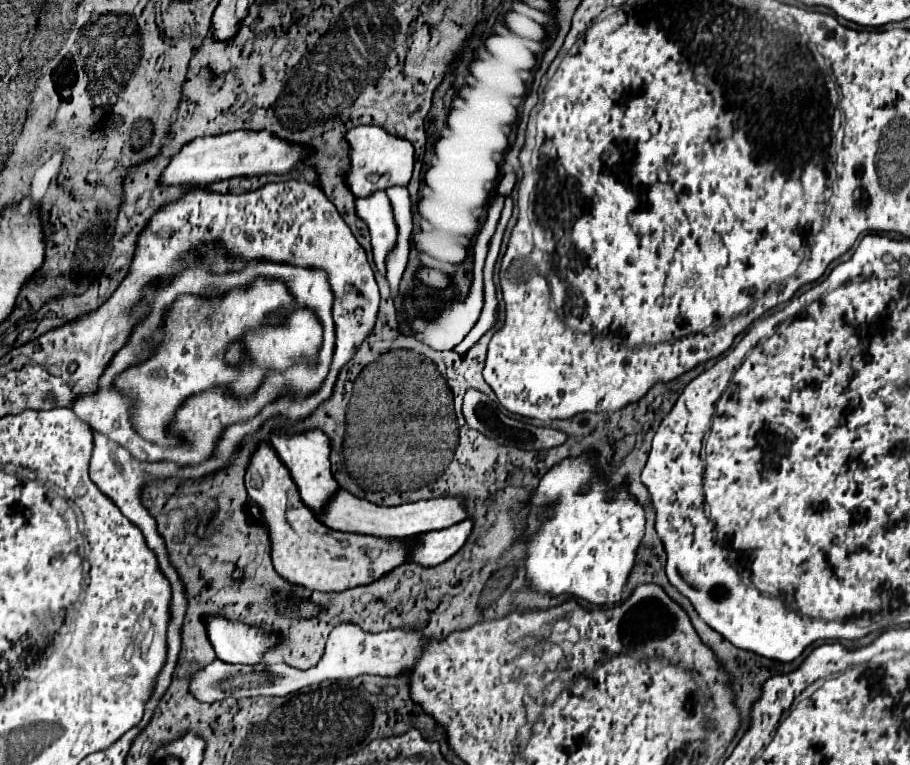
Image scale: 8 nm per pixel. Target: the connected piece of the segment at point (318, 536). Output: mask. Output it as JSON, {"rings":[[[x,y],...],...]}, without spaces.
{"rings":[[[268,442],[258,444],[246,466],[244,480],[250,500],[260,506],[264,516],[272,542],[272,564],[282,578],[296,586],[318,592],[340,592],[366,586],[410,558],[410,546],[414,538],[402,540],[346,534],[320,524],[312,510],[300,502],[300,494],[292,482],[290,470],[284,466],[284,462],[280,462],[280,456]]]}

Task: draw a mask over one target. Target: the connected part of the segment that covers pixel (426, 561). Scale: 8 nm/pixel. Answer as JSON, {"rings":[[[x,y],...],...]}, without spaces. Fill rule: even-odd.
{"rings":[[[464,520],[446,530],[420,534],[416,546],[412,546],[410,562],[418,562],[422,566],[438,566],[464,546],[470,532],[472,532],[472,520]]]}

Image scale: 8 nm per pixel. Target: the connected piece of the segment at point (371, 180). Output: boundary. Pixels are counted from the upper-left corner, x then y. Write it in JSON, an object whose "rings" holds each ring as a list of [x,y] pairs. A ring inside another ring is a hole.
{"rings":[[[356,126],[344,134],[344,140],[350,146],[350,168],[344,176],[348,188],[354,196],[364,198],[376,190],[386,190],[388,186],[406,186],[412,178],[414,166],[414,148],[408,140],[388,134],[378,126]]]}

